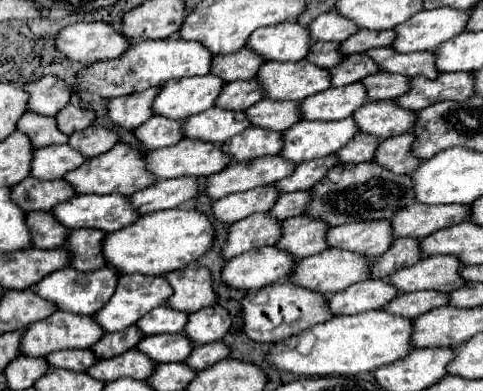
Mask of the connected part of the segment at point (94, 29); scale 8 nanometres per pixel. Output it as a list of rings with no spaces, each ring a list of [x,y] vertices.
[[[73,23],[55,35],[57,51],[83,65],[121,57],[129,43],[107,23]]]

